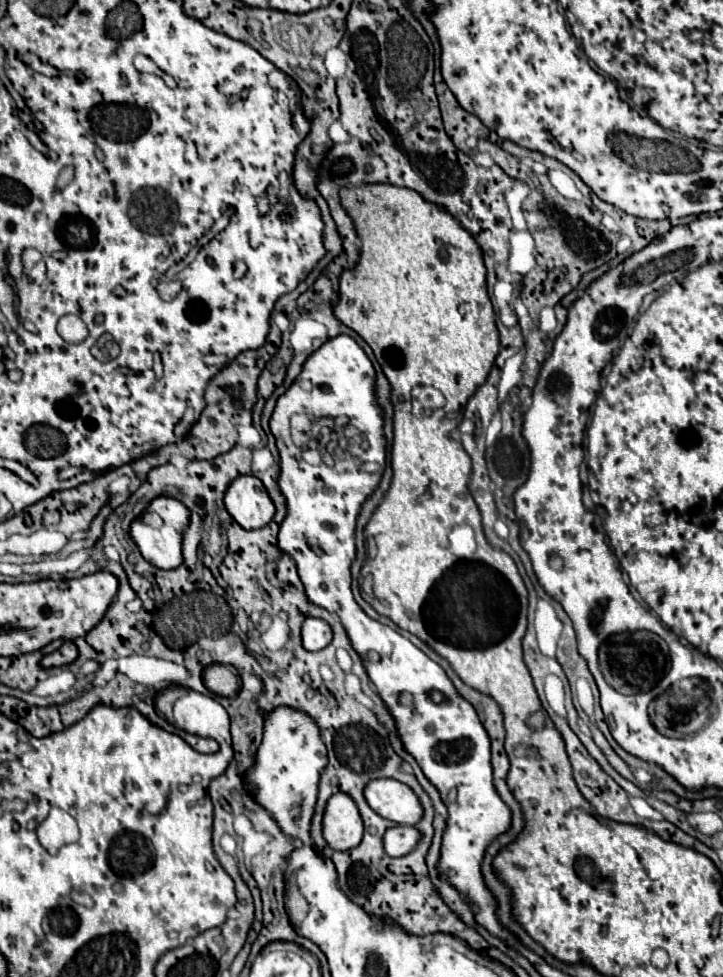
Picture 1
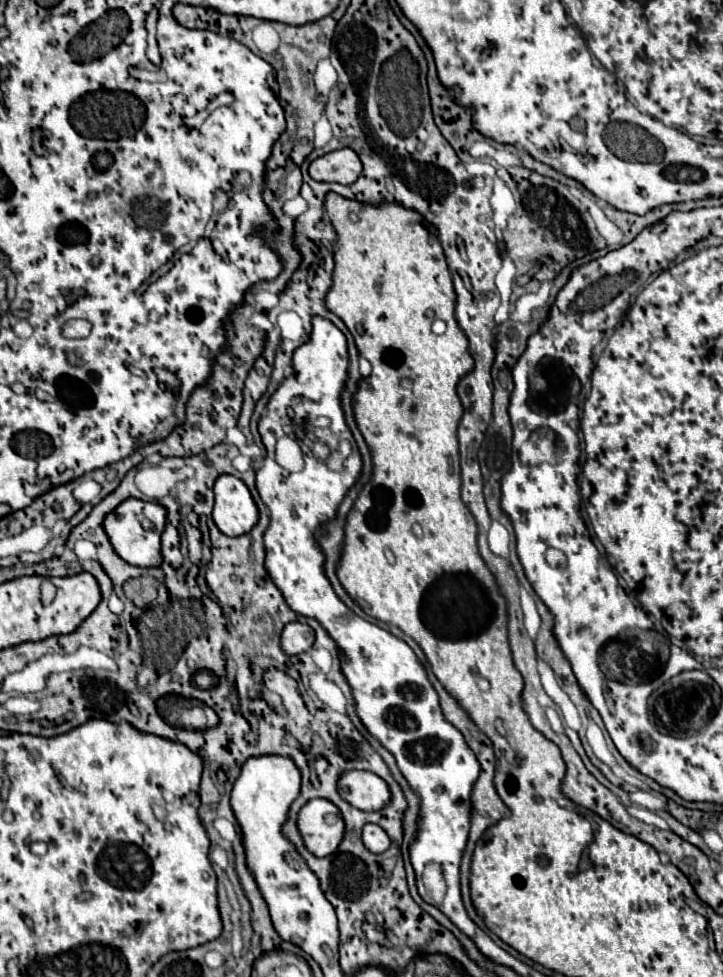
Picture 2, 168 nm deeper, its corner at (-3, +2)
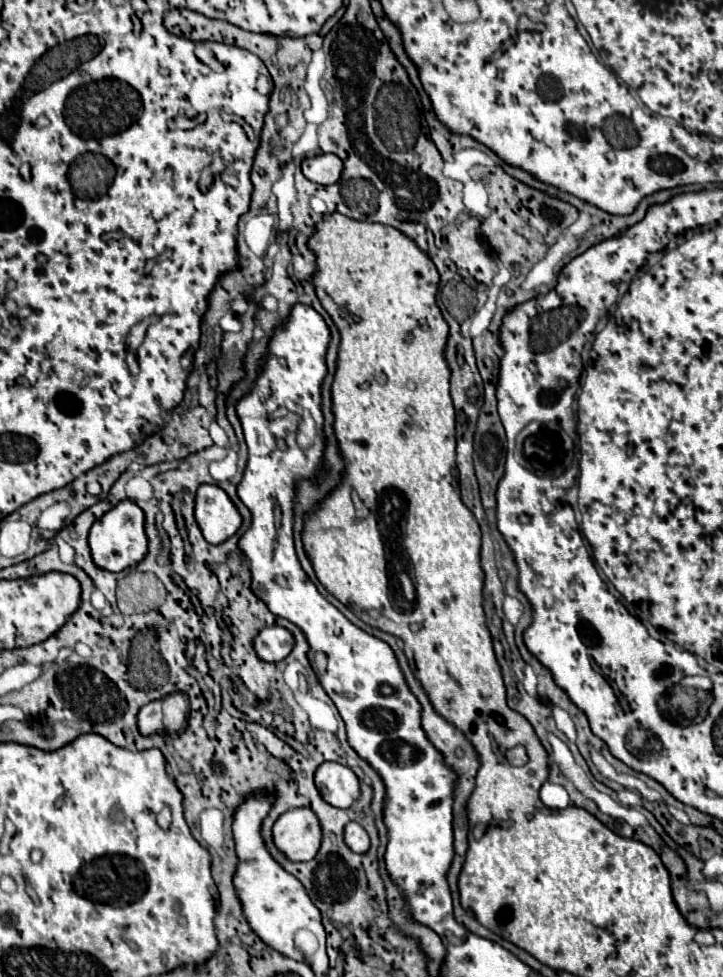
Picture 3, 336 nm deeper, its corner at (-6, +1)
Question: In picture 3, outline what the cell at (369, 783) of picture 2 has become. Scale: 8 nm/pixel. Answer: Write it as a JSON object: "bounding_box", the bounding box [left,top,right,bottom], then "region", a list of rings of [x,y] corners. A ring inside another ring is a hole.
{"bounding_box":[316,763,360,809],"region":[[[322,763],[316,771],[316,785],[322,797],[340,809],[348,809],[360,799],[360,779],[340,763]]]}

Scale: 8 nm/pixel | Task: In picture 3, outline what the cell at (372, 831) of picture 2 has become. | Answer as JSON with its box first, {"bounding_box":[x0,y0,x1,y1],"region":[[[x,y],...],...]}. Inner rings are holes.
{"bounding_box":[344,823,370,853],"region":[[[348,823],[346,825],[344,841],[354,853],[366,853],[370,849],[370,837],[360,823]]]}

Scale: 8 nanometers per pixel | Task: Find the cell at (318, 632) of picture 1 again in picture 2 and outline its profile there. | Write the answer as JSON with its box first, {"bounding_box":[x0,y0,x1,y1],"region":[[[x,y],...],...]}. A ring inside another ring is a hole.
{"bounding_box":[279,622,313,656],"region":[[[301,622],[285,624],[279,644],[281,644],[281,650],[287,656],[301,654],[301,652],[305,652],[307,648],[313,646],[313,630],[307,624],[301,624]]]}

